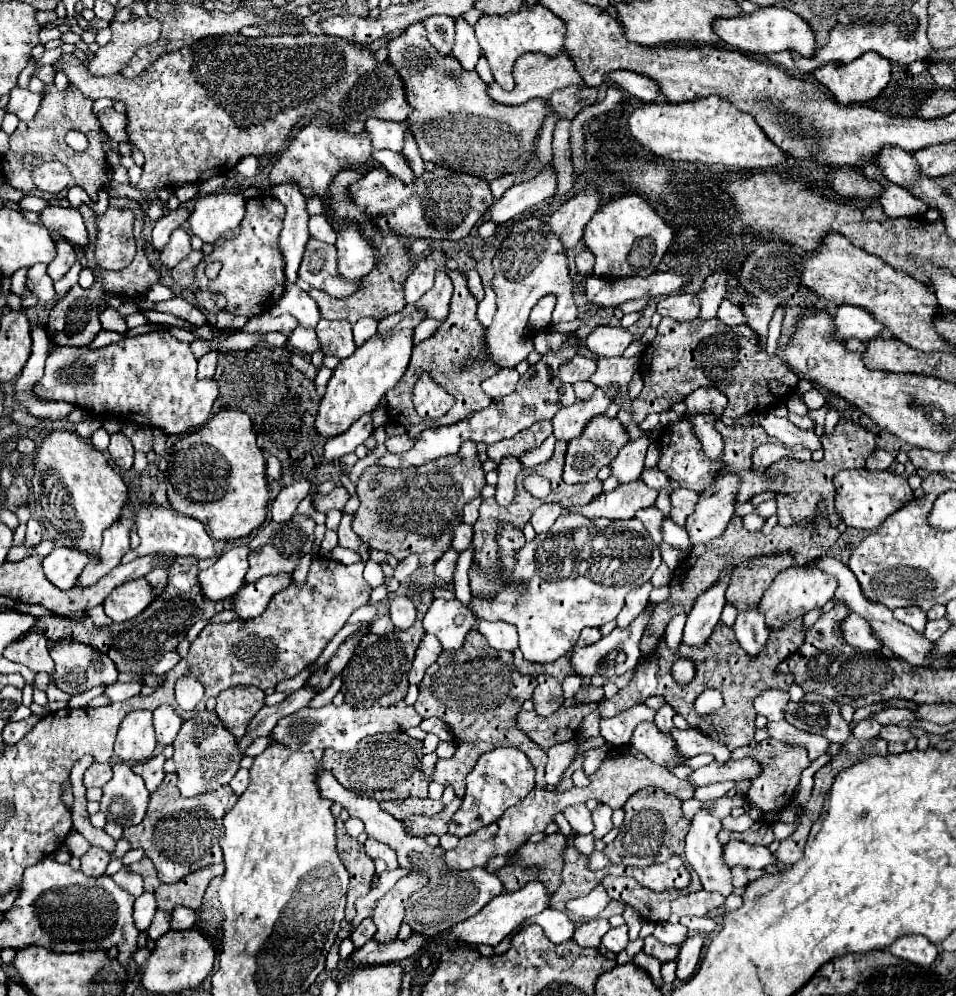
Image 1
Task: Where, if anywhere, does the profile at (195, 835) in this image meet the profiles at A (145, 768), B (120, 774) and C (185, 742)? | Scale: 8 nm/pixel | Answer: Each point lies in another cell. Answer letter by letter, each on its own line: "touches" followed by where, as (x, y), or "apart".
A: touches (159, 784)
B: touches (144, 816)
C: touches (195, 795)

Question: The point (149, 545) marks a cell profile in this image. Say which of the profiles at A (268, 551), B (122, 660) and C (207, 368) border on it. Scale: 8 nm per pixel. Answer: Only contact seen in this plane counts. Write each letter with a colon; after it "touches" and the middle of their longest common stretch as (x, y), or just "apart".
A: apart
B: touches (188, 555)
C: apart

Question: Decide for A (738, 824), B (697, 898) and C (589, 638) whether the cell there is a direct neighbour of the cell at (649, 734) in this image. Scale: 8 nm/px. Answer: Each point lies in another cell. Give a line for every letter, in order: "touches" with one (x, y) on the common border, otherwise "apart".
A: apart
B: apart
C: apart

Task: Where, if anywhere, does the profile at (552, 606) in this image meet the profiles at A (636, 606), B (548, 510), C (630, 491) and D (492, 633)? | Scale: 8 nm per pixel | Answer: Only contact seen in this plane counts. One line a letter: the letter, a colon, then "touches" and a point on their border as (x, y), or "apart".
A: touches (627, 593)
B: touches (552, 524)
C: touches (598, 517)
D: touches (505, 622)

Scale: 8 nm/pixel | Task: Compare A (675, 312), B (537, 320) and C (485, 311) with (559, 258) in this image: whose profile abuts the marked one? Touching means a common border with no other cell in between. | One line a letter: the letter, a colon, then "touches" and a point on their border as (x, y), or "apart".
A: apart
B: touches (535, 304)
C: touches (496, 306)

